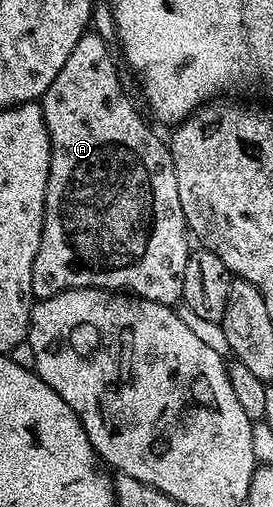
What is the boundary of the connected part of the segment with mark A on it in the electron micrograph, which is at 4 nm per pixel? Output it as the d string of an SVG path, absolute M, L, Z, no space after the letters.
M86 32L72 47L60 75L52 79L52 87L40 99L50 136L50 170L44 231L36 263L32 263L32 291L43 301L69 289L112 289L174 307L182 301L184 267L192 241L180 207L180 191L176 191L170 146L150 130L151 122L138 114L130 102L131 94L121 86L119 66L114 66L105 39L94 32Z

